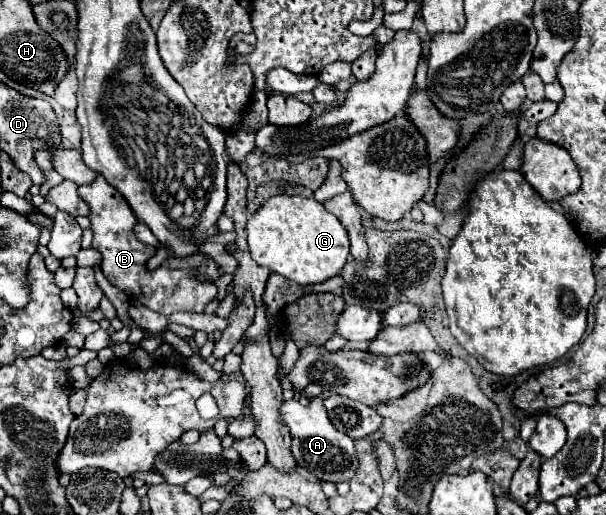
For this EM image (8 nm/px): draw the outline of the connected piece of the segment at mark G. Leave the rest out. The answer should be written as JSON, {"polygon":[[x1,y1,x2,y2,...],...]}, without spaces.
{"polygon":[[270,197,248,217,246,229,252,259,298,285,322,283,340,275,350,257,350,241,344,225,314,197]]}

